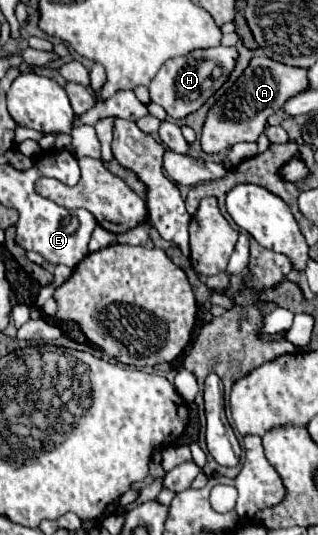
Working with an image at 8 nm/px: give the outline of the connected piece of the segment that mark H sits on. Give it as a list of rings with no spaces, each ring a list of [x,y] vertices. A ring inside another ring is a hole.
[[[216,46],[216,48],[192,50],[186,56],[166,60],[166,64],[158,70],[158,74],[150,82],[152,102],[160,104],[168,112],[168,116],[174,120],[180,120],[180,118],[188,116],[190,112],[196,112],[234,70],[236,56],[238,56],[236,48]]]

